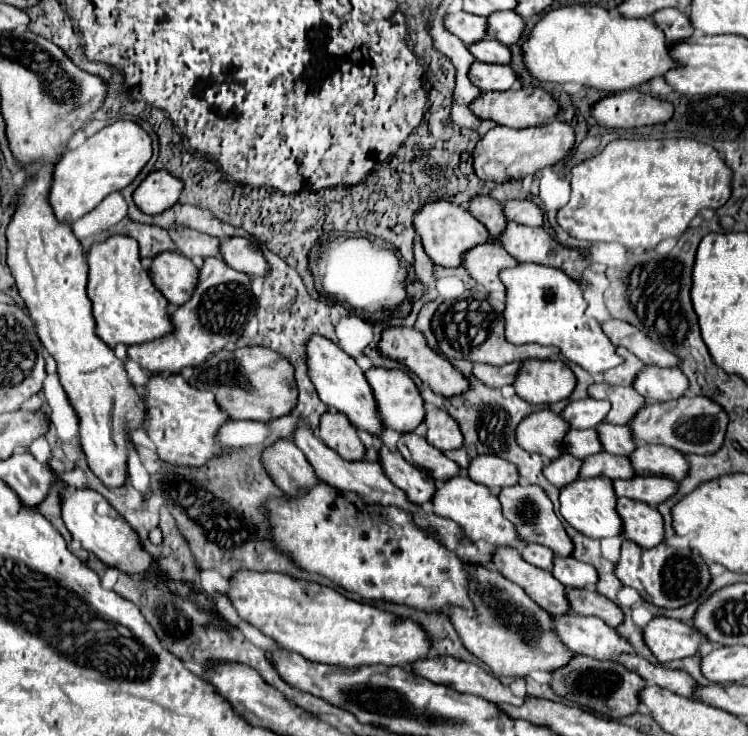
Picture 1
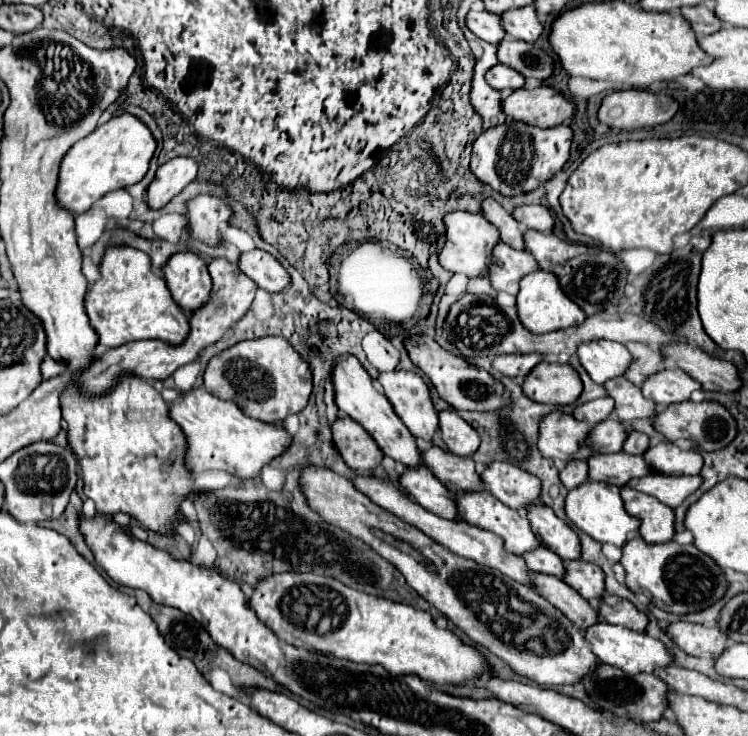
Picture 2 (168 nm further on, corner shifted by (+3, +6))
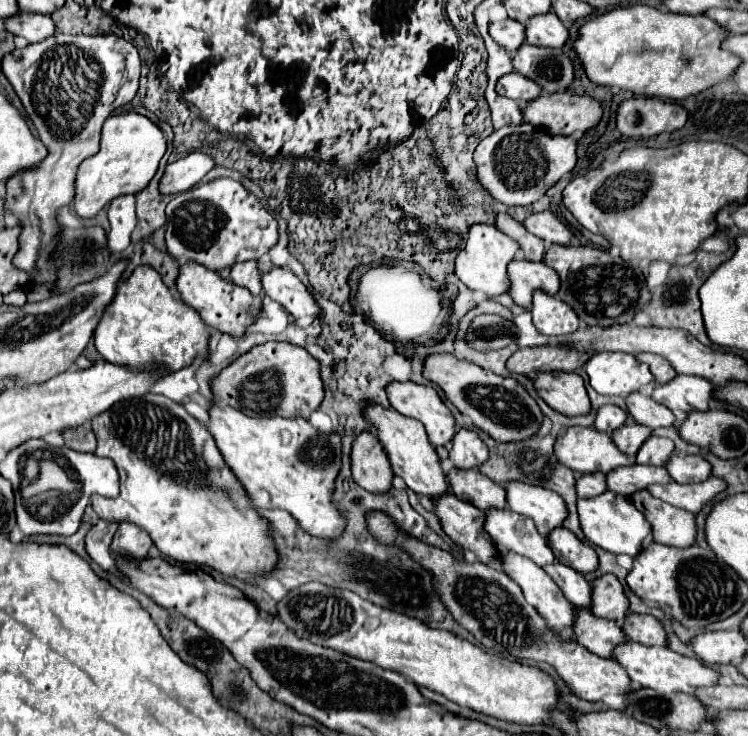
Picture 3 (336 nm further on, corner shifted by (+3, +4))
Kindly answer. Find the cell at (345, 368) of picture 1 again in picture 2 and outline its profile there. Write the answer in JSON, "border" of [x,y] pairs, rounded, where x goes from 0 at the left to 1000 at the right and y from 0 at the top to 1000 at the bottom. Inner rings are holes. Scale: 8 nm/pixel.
{"border":[[[473,484],[455,486],[452,495],[447,497],[444,514],[447,514],[447,527],[449,527],[449,549],[452,549],[452,554],[460,563],[465,563],[471,571],[484,576],[495,587],[495,592],[503,598],[503,603],[511,609],[511,614],[516,620],[521,620],[524,625],[540,630],[543,636],[559,636],[559,633],[567,630],[564,617],[561,617],[561,611],[556,606],[556,595],[548,590],[548,584],[540,579],[540,573],[532,568],[532,563],[521,552],[519,541],[503,527],[500,516],[489,508],[484,495]]]}

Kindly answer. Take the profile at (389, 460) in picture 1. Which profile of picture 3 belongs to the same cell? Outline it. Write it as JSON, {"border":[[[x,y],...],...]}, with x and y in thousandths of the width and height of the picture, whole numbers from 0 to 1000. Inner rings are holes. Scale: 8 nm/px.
{"border":[[[596,668],[596,674],[586,674],[586,679],[578,679],[578,688],[594,723],[612,742],[631,747],[647,766],[655,766],[663,758],[666,750],[644,715],[647,712],[644,693],[634,690],[628,682],[612,679],[602,668]]]}

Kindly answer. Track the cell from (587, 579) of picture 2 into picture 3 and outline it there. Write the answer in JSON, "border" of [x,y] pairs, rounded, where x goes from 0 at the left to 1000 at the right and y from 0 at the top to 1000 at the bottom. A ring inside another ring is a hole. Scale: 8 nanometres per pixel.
{"border":[[[802,783],[791,791],[794,799],[794,826],[791,834],[813,842],[834,842],[840,832],[840,815],[832,804],[832,793],[824,783]]]}

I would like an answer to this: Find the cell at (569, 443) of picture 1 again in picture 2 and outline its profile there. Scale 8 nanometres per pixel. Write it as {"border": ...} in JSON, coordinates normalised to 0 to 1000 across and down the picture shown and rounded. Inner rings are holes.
{"border":[[[813,568],[810,573],[802,573],[799,579],[791,582],[786,601],[791,606],[799,606],[802,617],[813,617],[813,614],[829,614],[837,592],[840,582],[832,573],[821,573]]]}

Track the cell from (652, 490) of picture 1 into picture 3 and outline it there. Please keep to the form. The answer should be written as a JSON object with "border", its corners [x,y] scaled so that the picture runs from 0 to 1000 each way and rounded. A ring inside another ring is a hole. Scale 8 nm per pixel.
{"border":[[[947,649],[941,655],[933,658],[906,658],[906,655],[896,655],[896,658],[872,658],[866,666],[872,674],[920,693],[920,696],[933,696],[944,682],[952,682],[955,674],[960,668],[965,668],[971,663],[971,655],[963,649]]]}

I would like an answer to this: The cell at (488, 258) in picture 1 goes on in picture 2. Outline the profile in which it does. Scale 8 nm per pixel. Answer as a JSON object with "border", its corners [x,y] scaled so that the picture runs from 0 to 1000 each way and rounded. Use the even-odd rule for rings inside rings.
{"border":[[[666,332],[660,337],[660,351],[671,356],[671,361],[655,364],[655,383],[663,391],[663,410],[671,416],[690,417],[690,402],[695,394],[695,380],[719,367],[719,356],[703,340],[687,340],[676,332]]]}

